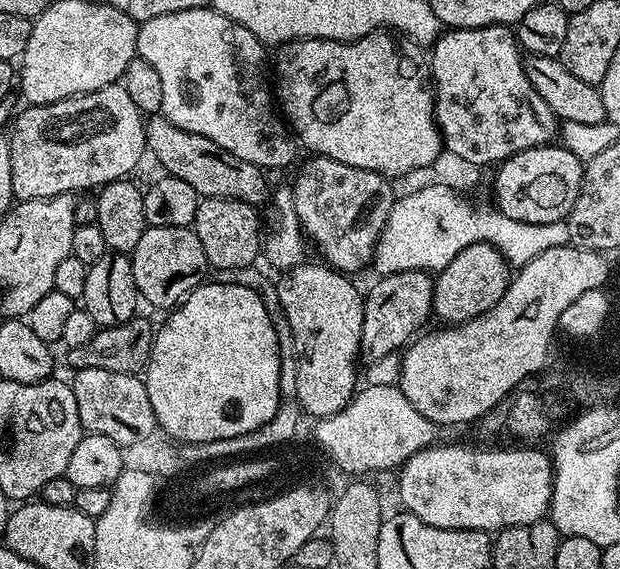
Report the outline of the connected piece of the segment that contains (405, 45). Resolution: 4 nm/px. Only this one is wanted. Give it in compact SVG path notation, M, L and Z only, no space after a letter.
M379 29L351 43L294 39L291 43L281 44L277 51L278 60L272 63L276 99L297 142L301 146L303 143L310 153L387 177L430 167L437 161L438 154L443 154L442 135L434 119L434 80L430 78L430 60L427 52L409 37L390 29Z

